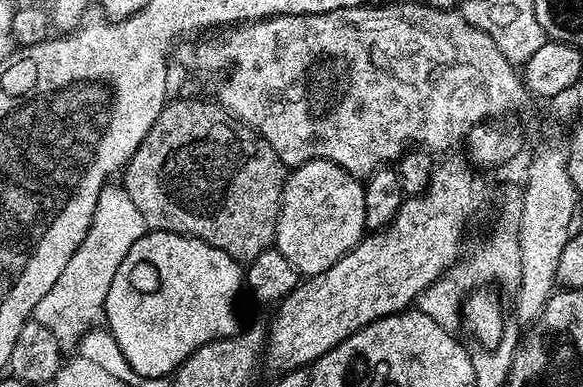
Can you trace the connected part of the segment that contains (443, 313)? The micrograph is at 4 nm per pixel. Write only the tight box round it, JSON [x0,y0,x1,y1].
[417,188,523,333]

